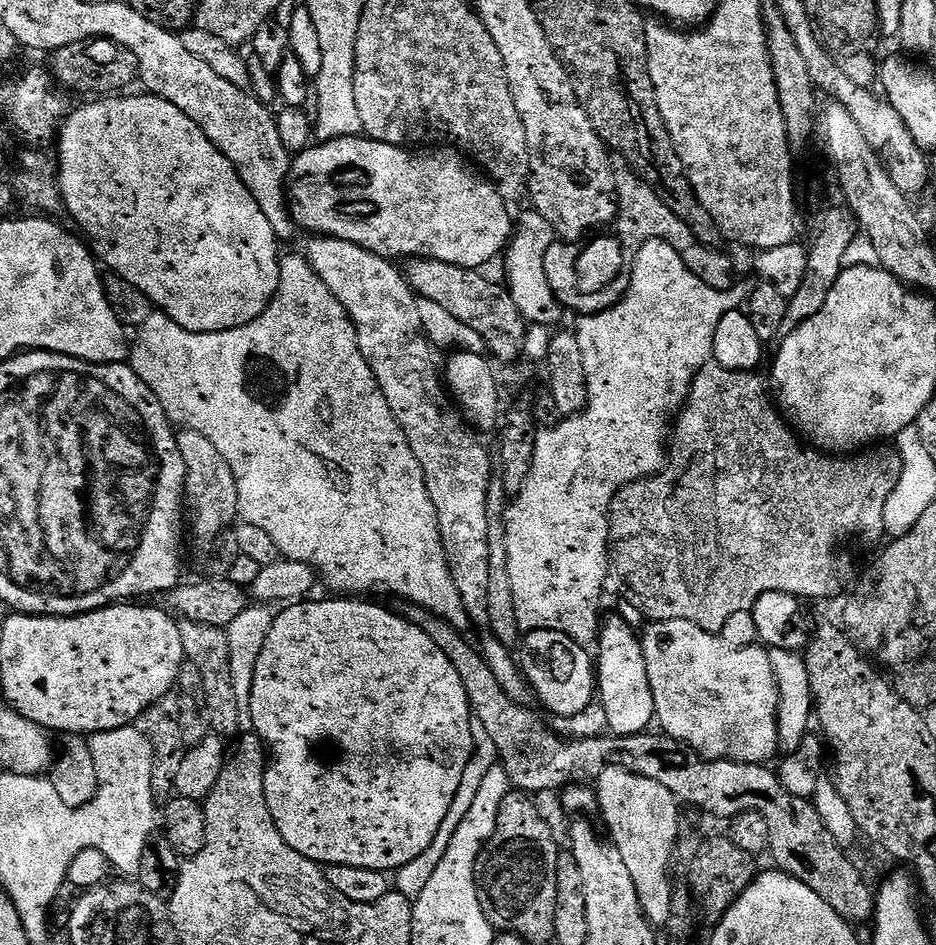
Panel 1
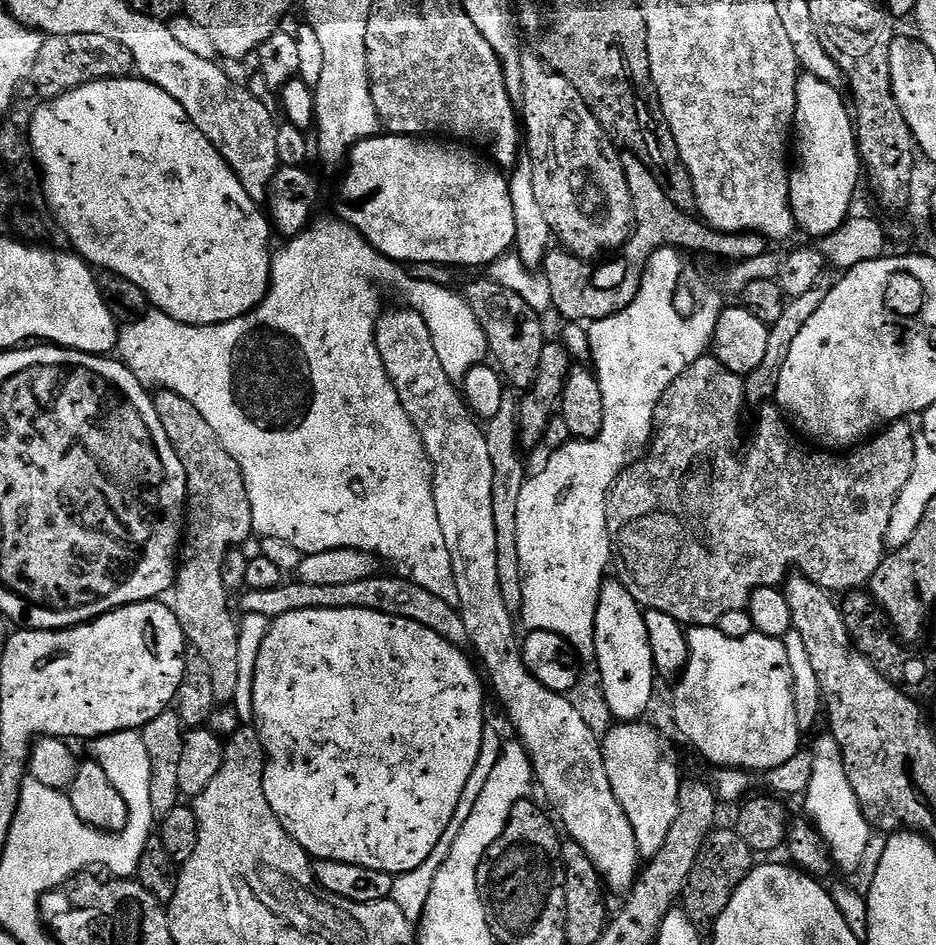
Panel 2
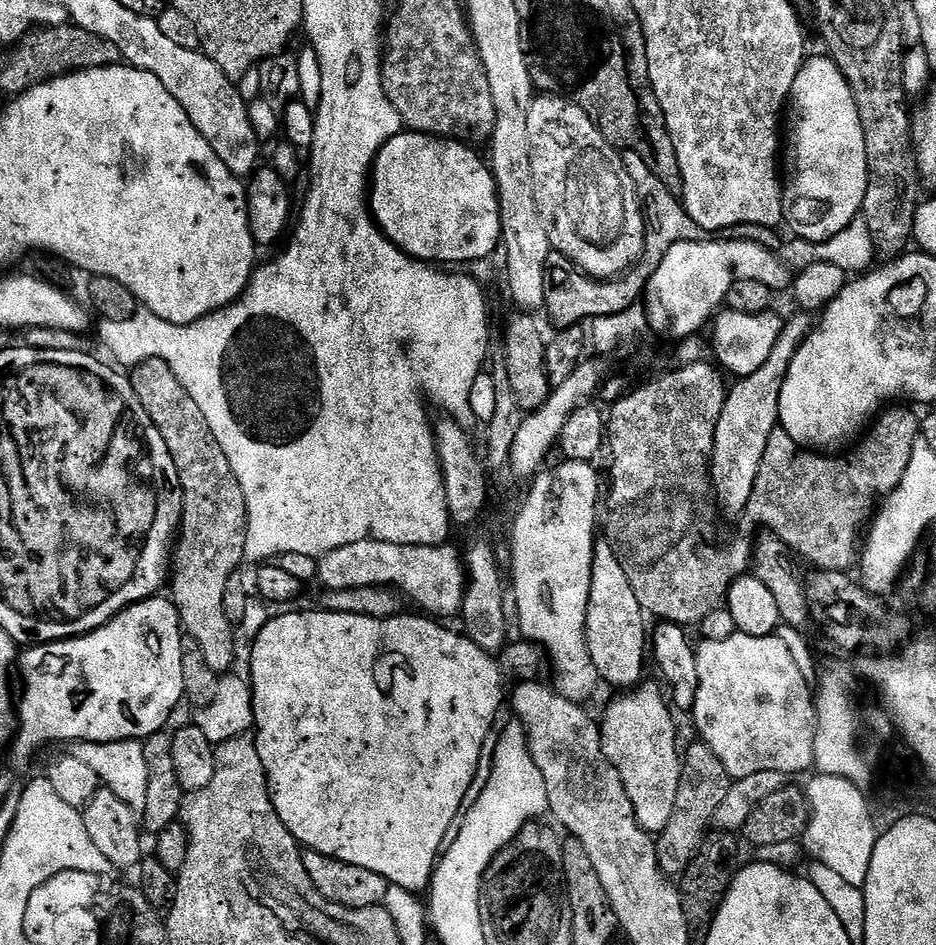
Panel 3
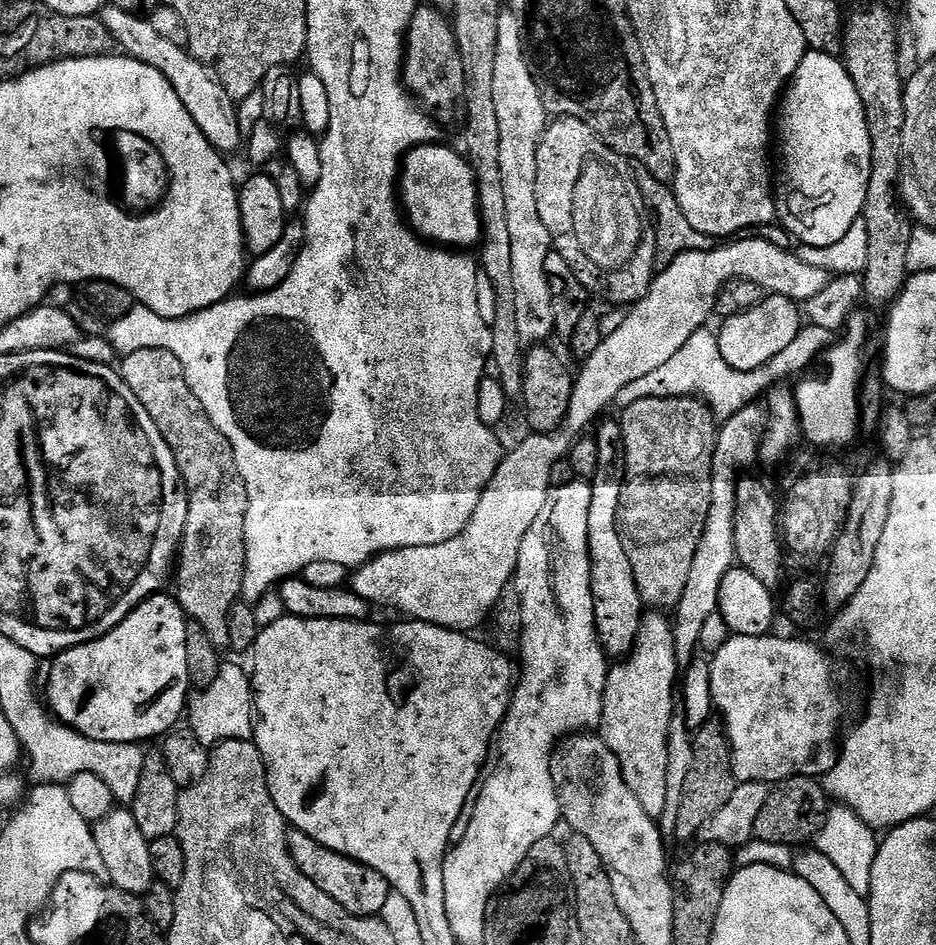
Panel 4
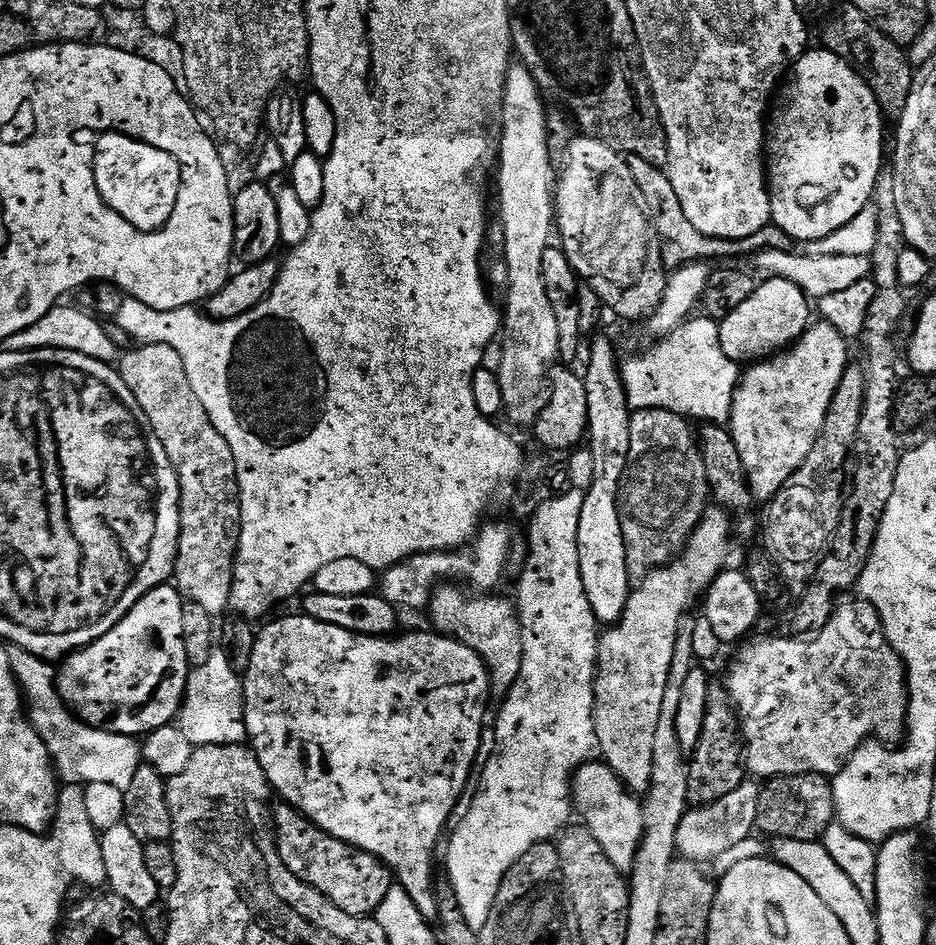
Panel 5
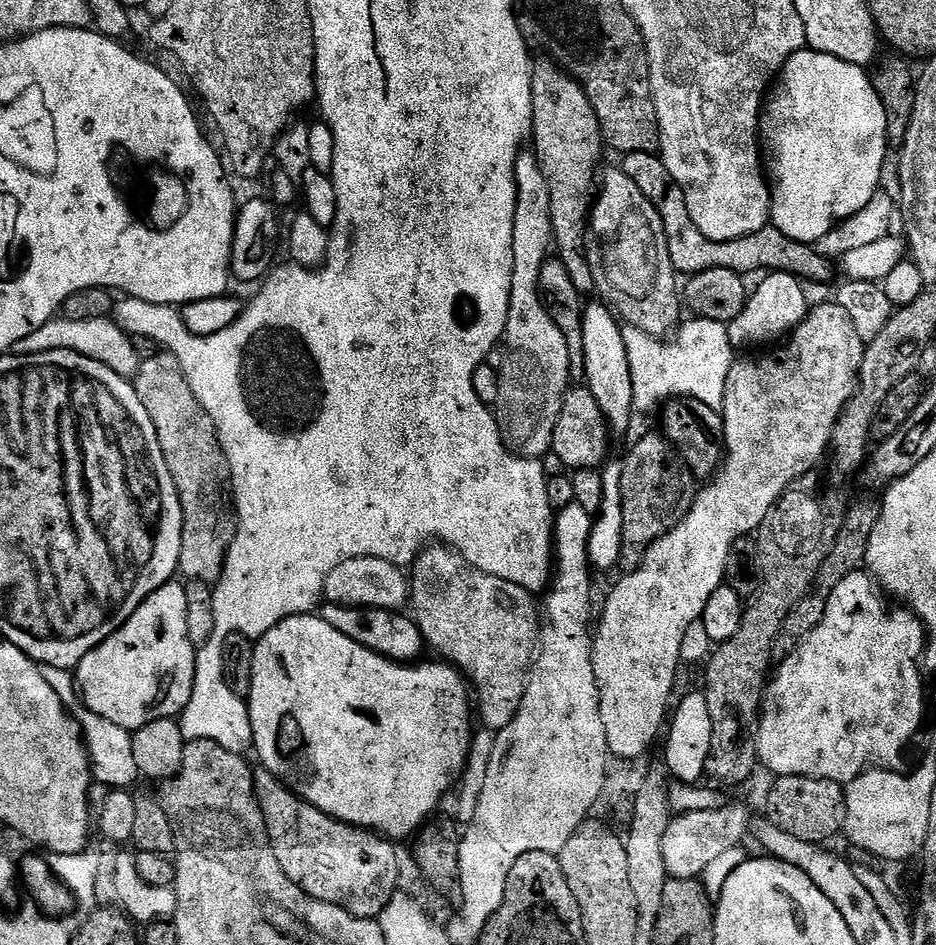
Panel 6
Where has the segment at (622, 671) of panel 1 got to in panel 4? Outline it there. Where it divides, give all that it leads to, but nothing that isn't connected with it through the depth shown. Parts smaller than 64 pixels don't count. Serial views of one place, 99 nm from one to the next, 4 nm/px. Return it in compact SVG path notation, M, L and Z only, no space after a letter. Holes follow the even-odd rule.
M605 419L595 429L597 432L594 432L600 470L599 475L590 484L592 496L588 511L588 553L592 559L592 597L594 598L596 638L609 657L624 658L636 645L646 605L640 598L640 591L634 582L634 570L630 570L630 560L626 558L626 550L622 550L622 542L616 525L616 511L620 501L622 480L619 475L611 476L611 472L615 464L617 467L621 463L622 441L619 423L615 419L607 420Z

